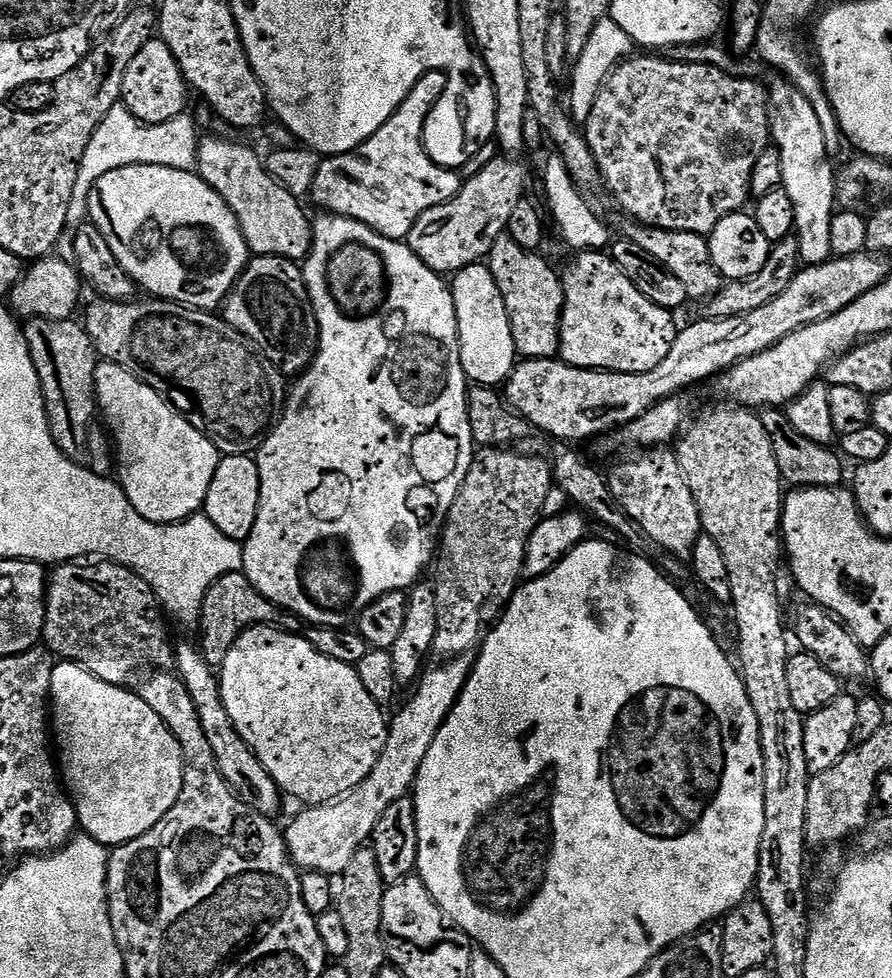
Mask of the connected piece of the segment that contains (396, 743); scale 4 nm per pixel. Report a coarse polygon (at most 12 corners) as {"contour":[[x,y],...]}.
{"contour":[[467,655],[429,667],[353,792],[284,832],[297,868],[339,878],[413,791],[464,692]]}

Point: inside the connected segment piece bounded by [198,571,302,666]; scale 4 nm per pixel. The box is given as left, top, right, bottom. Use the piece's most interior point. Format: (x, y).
(233, 604)

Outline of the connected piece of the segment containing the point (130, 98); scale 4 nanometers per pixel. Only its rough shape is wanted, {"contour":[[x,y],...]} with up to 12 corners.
{"contour":[[153,38],[122,78],[144,124],[185,115],[190,89],[170,46]]}

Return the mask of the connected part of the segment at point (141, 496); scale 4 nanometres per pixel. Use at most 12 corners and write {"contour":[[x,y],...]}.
{"contour":[[97,363],[96,402],[134,510],[176,524],[222,458],[164,397]]}

